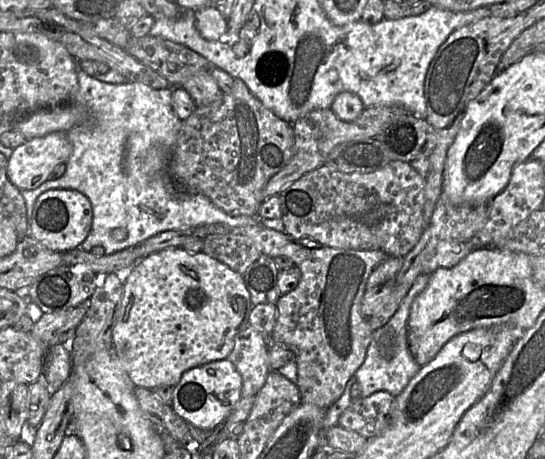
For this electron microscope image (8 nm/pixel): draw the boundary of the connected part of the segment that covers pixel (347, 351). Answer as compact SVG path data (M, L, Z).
M261 223L231 227L205 224L156 234L134 246L137 261L168 248L179 248L190 238L209 235L243 235L251 238L262 253L275 258L286 256L301 271L297 287L276 302L276 323L270 341L286 344L297 363L296 386L301 402L328 409L344 392L347 382L364 362L374 330L361 313L361 301L372 270L387 257L379 249L343 249L322 245L311 238L294 238Z

